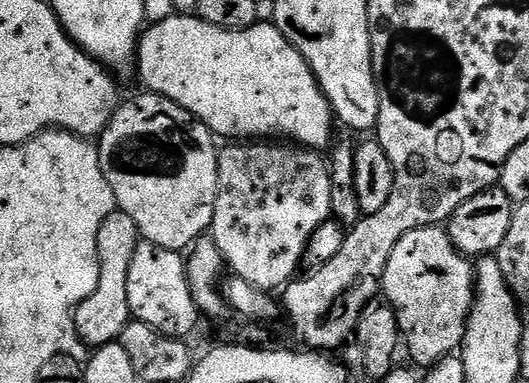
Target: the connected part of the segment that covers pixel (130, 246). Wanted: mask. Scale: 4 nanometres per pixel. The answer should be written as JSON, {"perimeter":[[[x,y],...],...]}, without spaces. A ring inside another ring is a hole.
{"perimeter":[[[115,210],[99,226],[97,253],[99,254],[99,286],[73,312],[73,329],[78,338],[90,349],[112,344],[120,337],[131,317],[127,306],[127,270],[131,270],[131,258],[139,243],[135,222],[125,212]]]}

